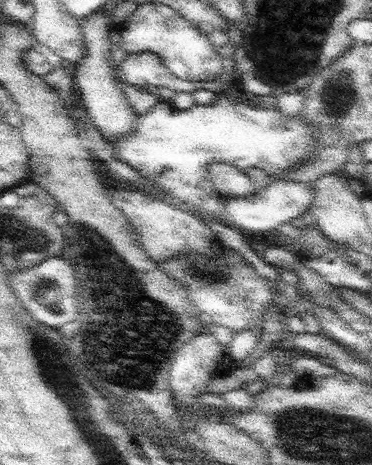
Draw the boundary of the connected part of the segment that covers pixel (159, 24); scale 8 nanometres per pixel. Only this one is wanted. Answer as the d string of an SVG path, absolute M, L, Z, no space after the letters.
M161 3L138 5L130 19L115 28L122 36L120 44L123 50L134 55L143 52L160 55L165 66L178 79L190 82L212 81L222 74L223 58L210 38L170 6Z

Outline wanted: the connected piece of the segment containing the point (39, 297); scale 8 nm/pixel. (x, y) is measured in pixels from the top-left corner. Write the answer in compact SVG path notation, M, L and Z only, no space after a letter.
M64 258L44 260L42 264L36 264L34 268L26 270L14 270L10 272L10 283L14 287L14 293L22 301L22 305L30 311L34 319L52 328L60 328L74 320L78 316L78 276L74 266Z

